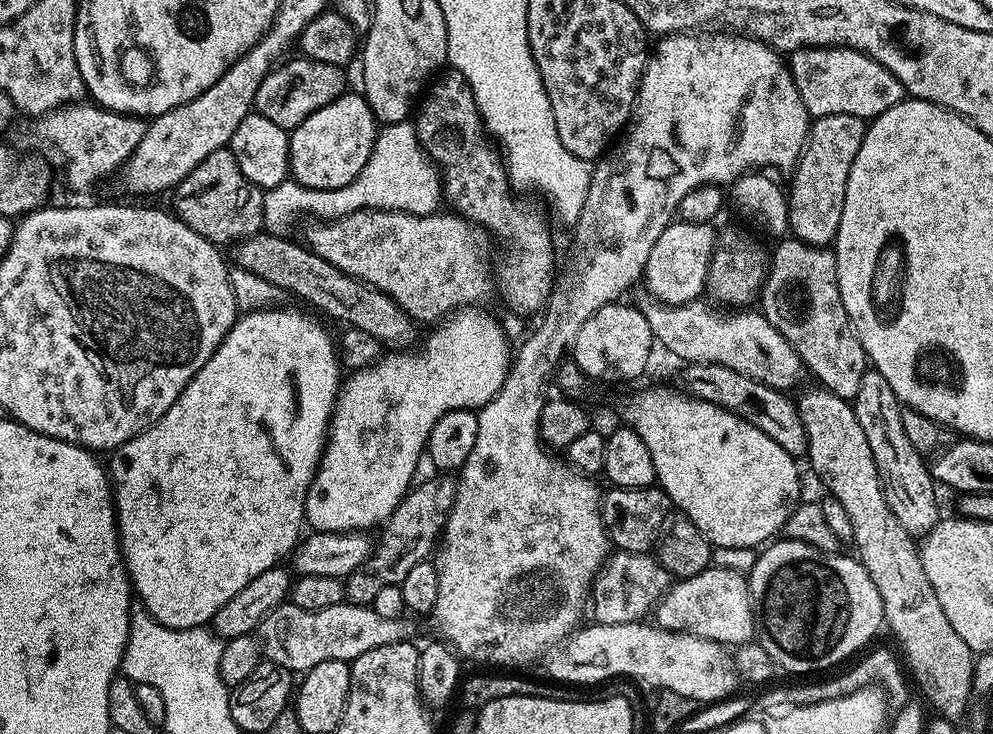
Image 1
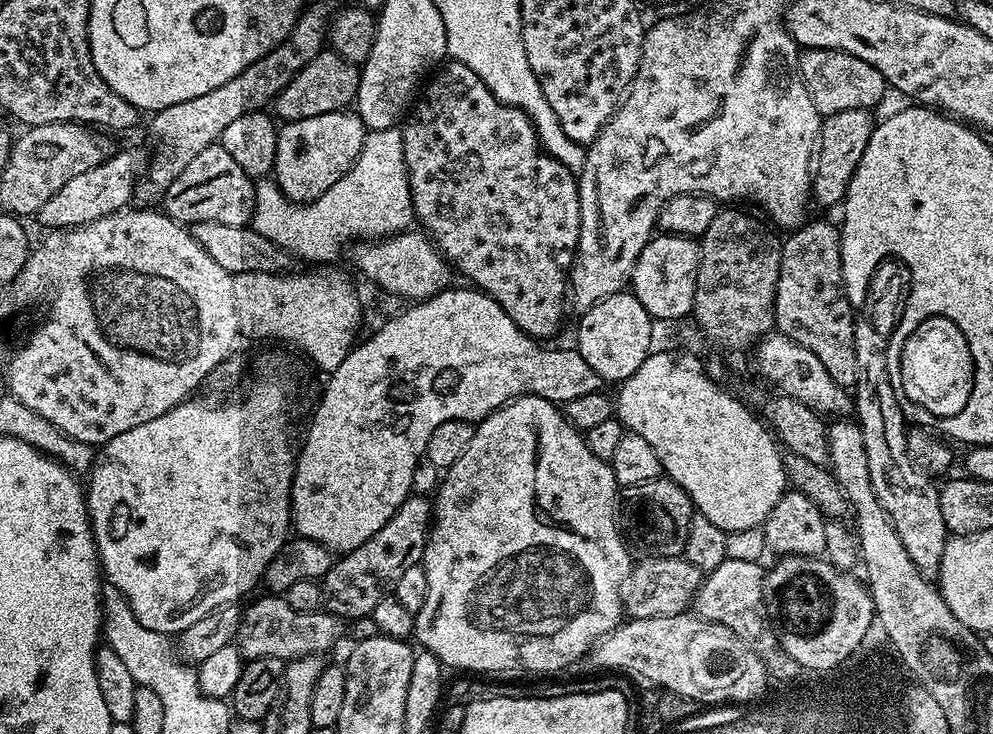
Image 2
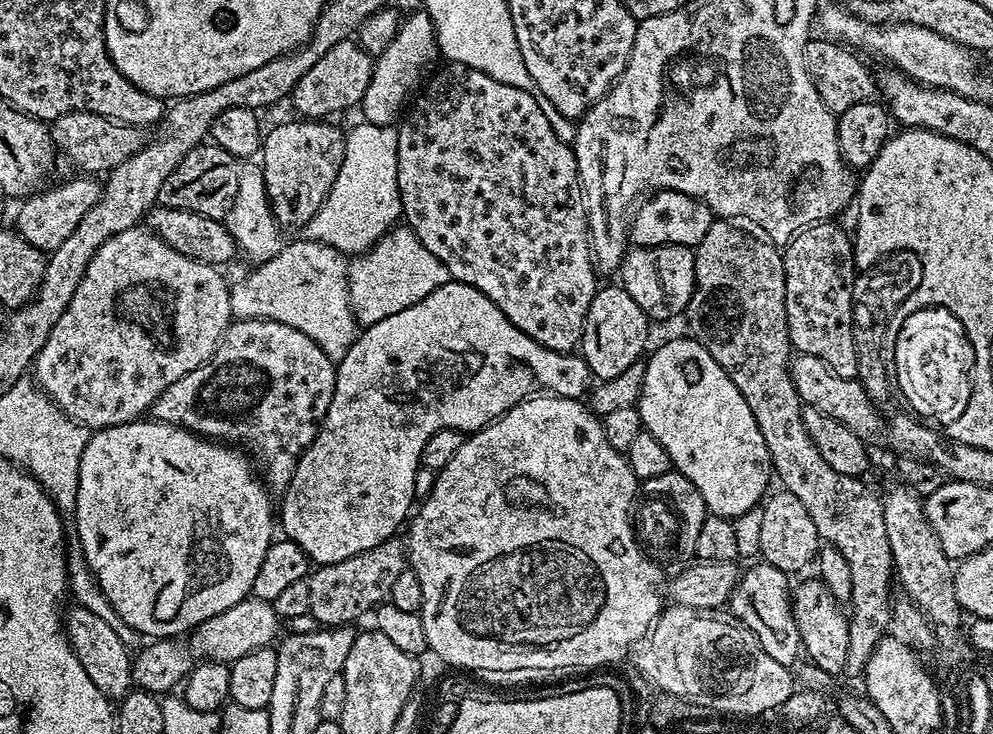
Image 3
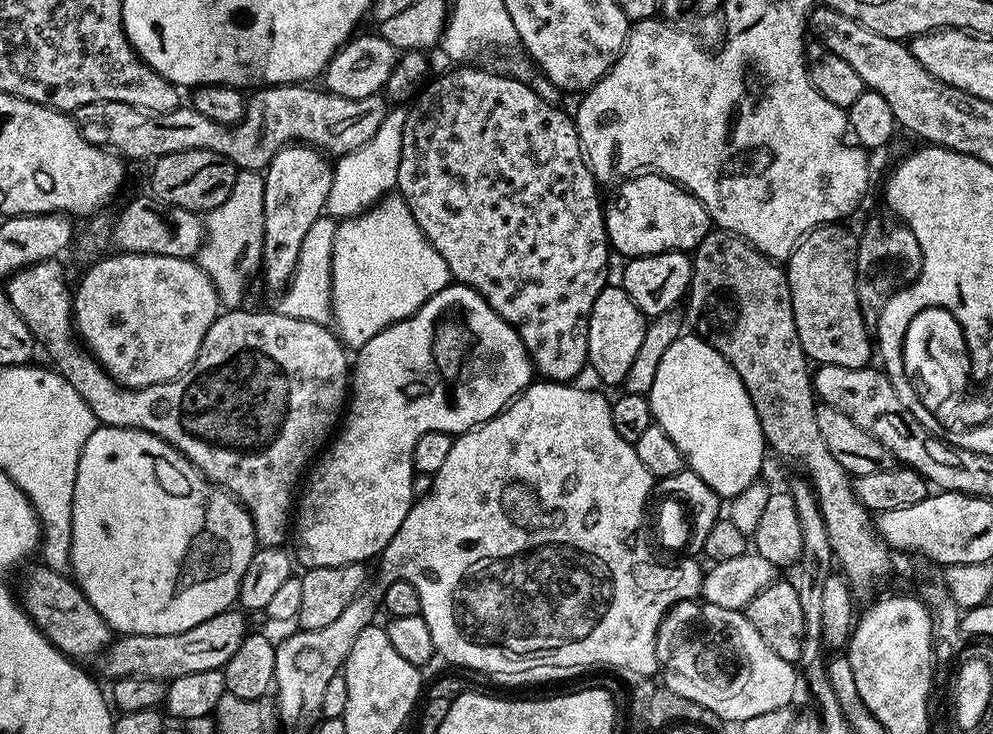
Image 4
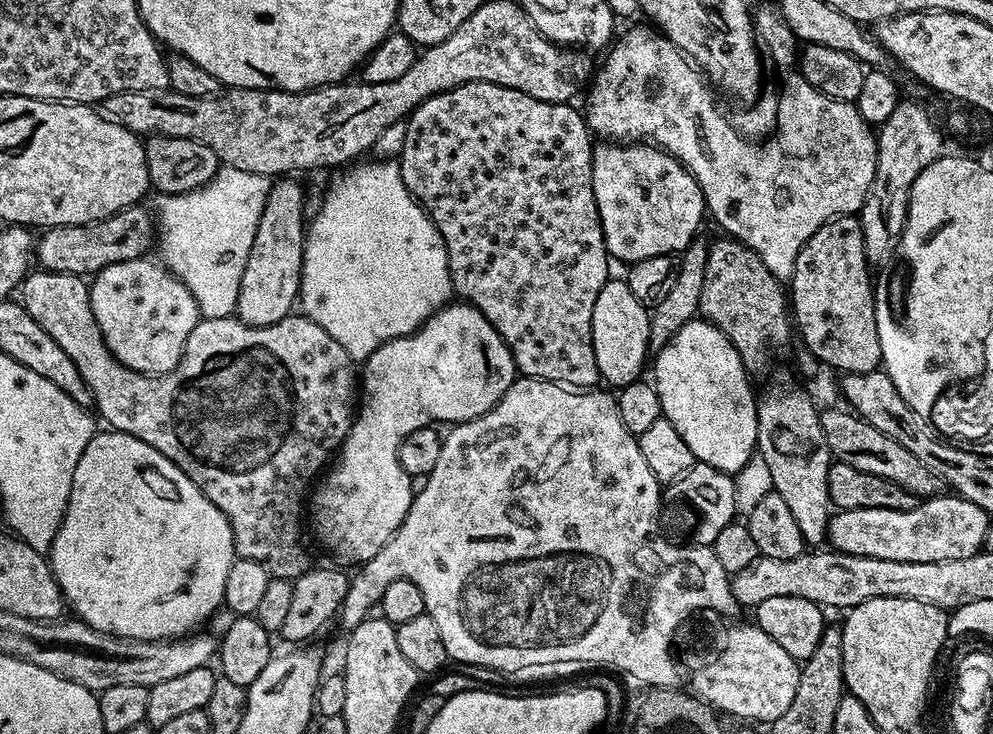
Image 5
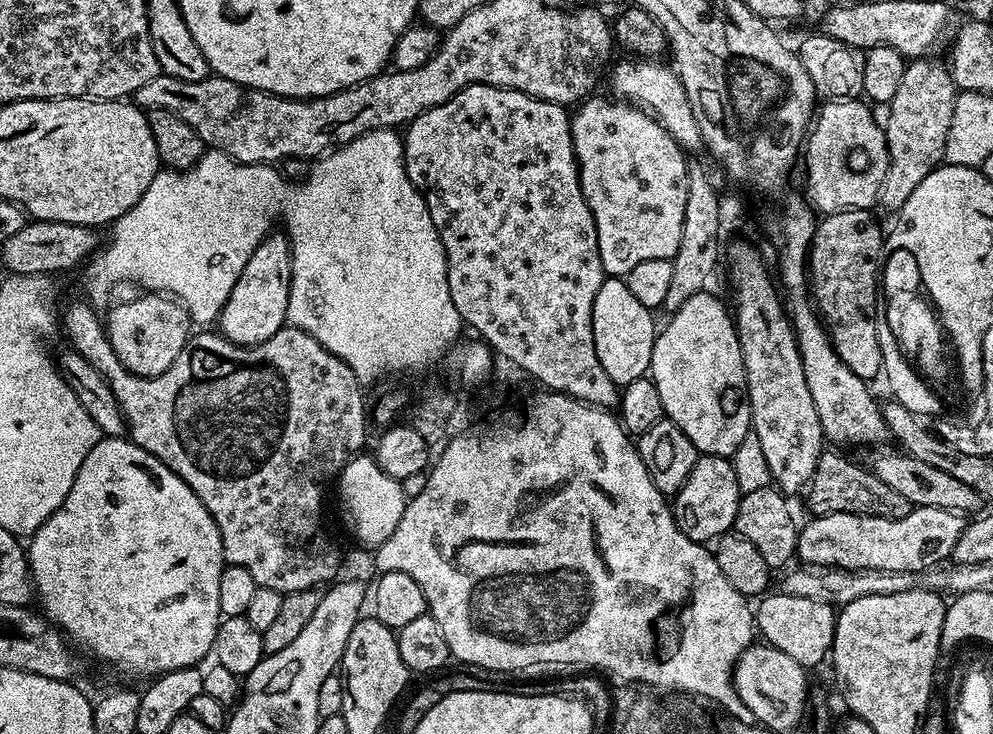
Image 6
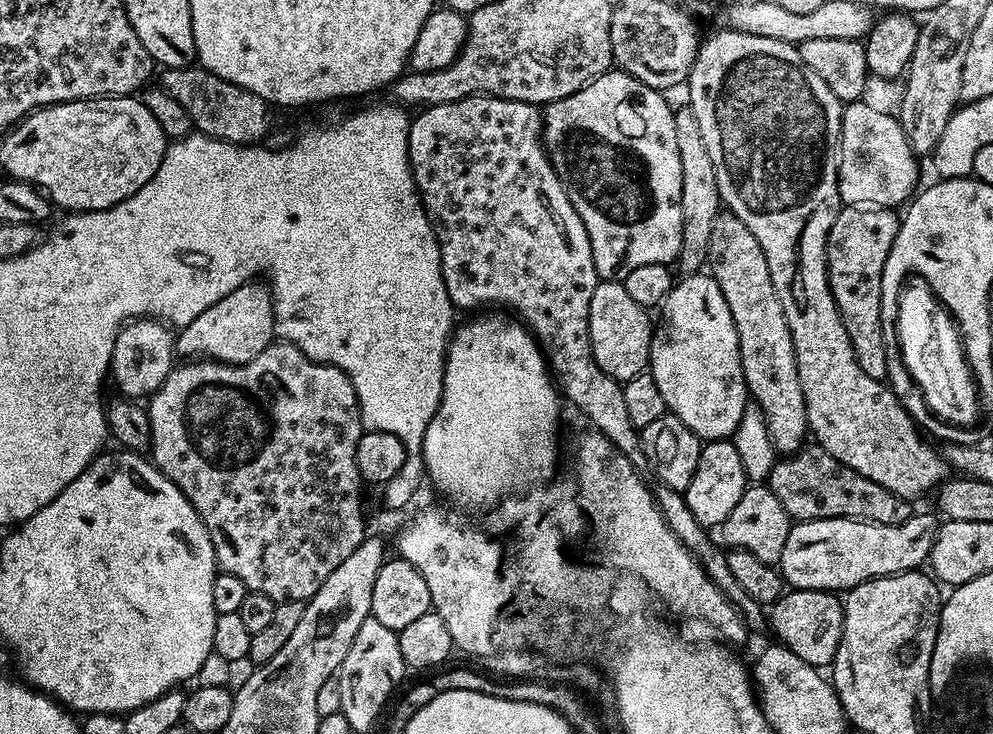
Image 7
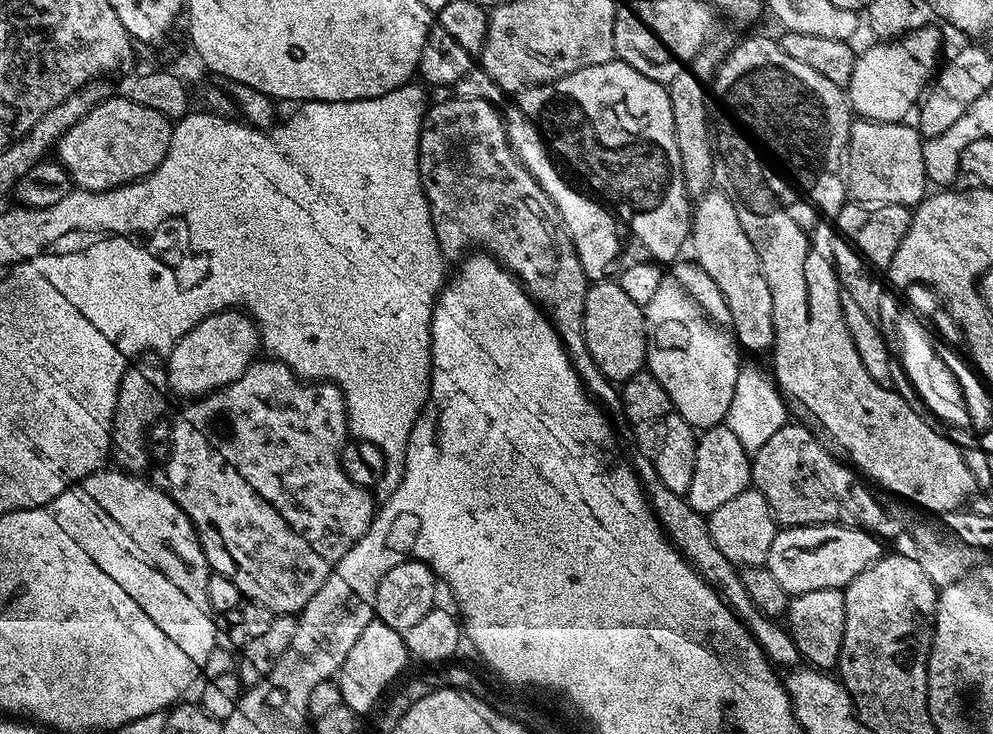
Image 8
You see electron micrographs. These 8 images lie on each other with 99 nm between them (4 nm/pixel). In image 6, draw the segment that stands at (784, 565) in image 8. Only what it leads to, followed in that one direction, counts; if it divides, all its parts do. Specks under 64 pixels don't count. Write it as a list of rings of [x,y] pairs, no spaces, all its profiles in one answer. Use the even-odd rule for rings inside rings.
[[[913,507],[906,518],[891,520],[877,516],[859,516],[858,514],[826,514],[812,516],[809,524],[799,529],[796,537],[796,556],[799,563],[814,568],[841,568],[850,572],[866,570],[882,570],[883,572],[915,572],[923,574],[949,559],[958,542],[962,538],[965,517],[950,510],[934,510],[933,508]]]

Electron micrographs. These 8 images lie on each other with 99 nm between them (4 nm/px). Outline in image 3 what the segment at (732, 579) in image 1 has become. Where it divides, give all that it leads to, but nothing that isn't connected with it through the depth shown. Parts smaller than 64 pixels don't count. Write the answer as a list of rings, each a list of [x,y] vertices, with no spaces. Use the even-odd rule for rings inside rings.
[[[756,562],[749,572],[745,571],[732,592],[730,612],[744,627],[758,638],[762,650],[774,658],[774,662],[794,665],[802,656],[802,645],[798,634],[798,622],[794,622],[789,577],[782,570],[763,562]]]

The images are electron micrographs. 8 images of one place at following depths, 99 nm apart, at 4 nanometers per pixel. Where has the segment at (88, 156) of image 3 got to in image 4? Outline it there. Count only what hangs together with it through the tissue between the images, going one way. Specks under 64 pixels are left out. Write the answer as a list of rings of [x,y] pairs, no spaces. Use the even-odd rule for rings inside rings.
[[[298,83],[257,87],[253,91],[256,93],[247,97],[244,113],[237,124],[210,122],[206,114],[198,114],[198,110],[191,106],[181,106],[169,112],[147,112],[135,104],[123,104],[121,100],[103,100],[82,106],[76,109],[74,119],[84,140],[107,146],[129,161],[182,150],[214,150],[214,154],[222,154],[222,158],[245,172],[260,172],[267,168],[274,154],[289,144],[307,144],[329,157],[339,158],[374,138],[389,109],[383,95],[342,98],[312,87],[316,86]]]

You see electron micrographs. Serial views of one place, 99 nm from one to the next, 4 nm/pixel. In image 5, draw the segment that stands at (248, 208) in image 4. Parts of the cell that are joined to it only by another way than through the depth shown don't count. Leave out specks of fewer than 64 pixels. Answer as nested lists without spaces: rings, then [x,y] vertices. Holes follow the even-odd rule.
[[[219,171],[214,174],[214,178],[210,183],[202,186],[198,190],[190,190],[189,192],[174,194],[173,196],[161,195],[159,197],[160,201],[156,204],[156,208],[154,207],[154,219],[158,229],[158,252],[160,248],[160,256],[158,255],[159,263],[169,268],[188,287],[190,294],[194,294],[194,298],[200,307],[201,317],[205,320],[209,320],[210,318],[226,318],[227,316],[233,315],[236,311],[238,286],[242,282],[242,266],[234,266],[232,264],[232,256],[242,256],[242,252],[250,252],[246,248],[240,248],[240,246],[249,246],[249,244],[240,244],[240,240],[254,240],[254,234],[250,234],[250,232],[256,232],[258,230],[256,208],[264,208],[266,206],[269,187],[270,184],[256,184],[256,174],[250,174],[248,172],[244,176],[224,176]]]

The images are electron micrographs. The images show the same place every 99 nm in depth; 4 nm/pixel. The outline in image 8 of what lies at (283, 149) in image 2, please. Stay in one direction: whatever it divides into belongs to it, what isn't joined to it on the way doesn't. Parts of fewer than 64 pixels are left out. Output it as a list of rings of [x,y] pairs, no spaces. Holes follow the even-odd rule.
[[[243,310],[216,312],[208,316],[194,330],[190,330],[167,353],[168,386],[183,398],[199,398],[217,392],[222,386],[242,378],[257,359],[262,348],[260,329],[253,317]]]

